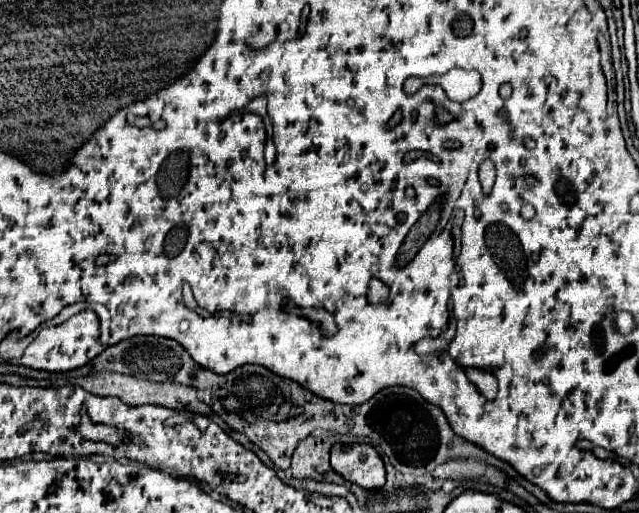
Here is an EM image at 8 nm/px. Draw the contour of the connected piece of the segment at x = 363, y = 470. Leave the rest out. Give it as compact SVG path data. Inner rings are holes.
M335 444L331 448L331 468L361 488L381 488L385 484L383 460L369 444Z

